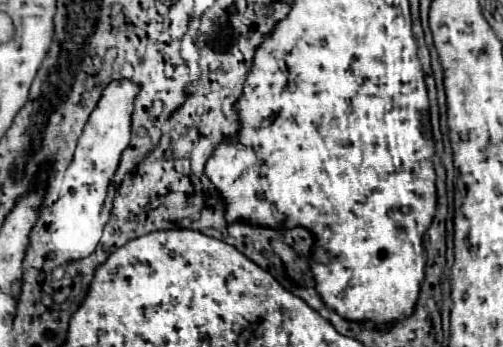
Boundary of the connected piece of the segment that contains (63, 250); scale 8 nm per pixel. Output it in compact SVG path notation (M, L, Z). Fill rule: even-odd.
M130 80L112 82L104 90L98 106L94 108L88 124L84 126L72 164L64 174L60 198L52 206L54 226L50 226L50 234L52 234L54 252L58 252L58 256L70 254L68 256L70 260L80 260L90 256L100 242L104 228L100 220L100 210L108 194L108 184L118 168L120 154L130 144L130 116L132 116L132 102L136 94L138 94L138 86L134 82Z

